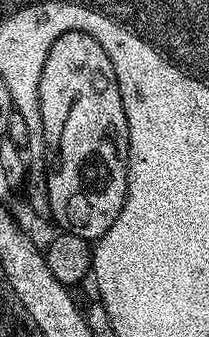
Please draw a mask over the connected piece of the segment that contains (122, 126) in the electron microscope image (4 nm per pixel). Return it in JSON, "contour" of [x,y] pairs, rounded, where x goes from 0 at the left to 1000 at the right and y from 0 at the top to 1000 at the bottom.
{"contour":[[[388,92],[297,98],[297,110],[239,134],[239,157],[220,157],[182,294],[220,418],[220,576],[244,647],[268,647],[292,688],[469,715],[526,668],[545,668],[565,632],[584,632],[612,570],[612,362],[603,323],[584,323],[584,276],[565,276],[565,240],[545,228],[545,193],[526,193],[507,145],[488,145],[450,110]]]}

